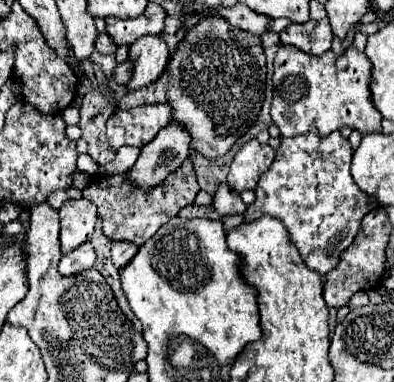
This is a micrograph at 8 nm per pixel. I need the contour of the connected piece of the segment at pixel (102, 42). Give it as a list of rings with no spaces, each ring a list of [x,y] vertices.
[[[101,34],[101,36],[97,36],[95,50],[97,50],[97,52],[101,52],[101,54],[115,54],[117,46],[115,46],[115,42],[113,42],[107,34]]]

